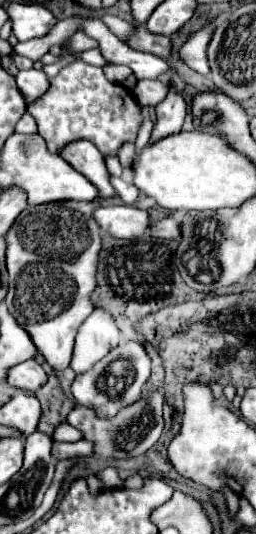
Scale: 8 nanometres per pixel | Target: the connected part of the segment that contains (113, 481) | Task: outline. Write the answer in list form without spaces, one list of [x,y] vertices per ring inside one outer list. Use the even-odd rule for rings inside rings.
[[[113,467],[103,469],[103,471],[99,473],[99,479],[105,483],[105,487],[107,487],[107,489],[117,489],[117,487],[123,487],[123,479],[119,477],[117,469],[113,469]]]

